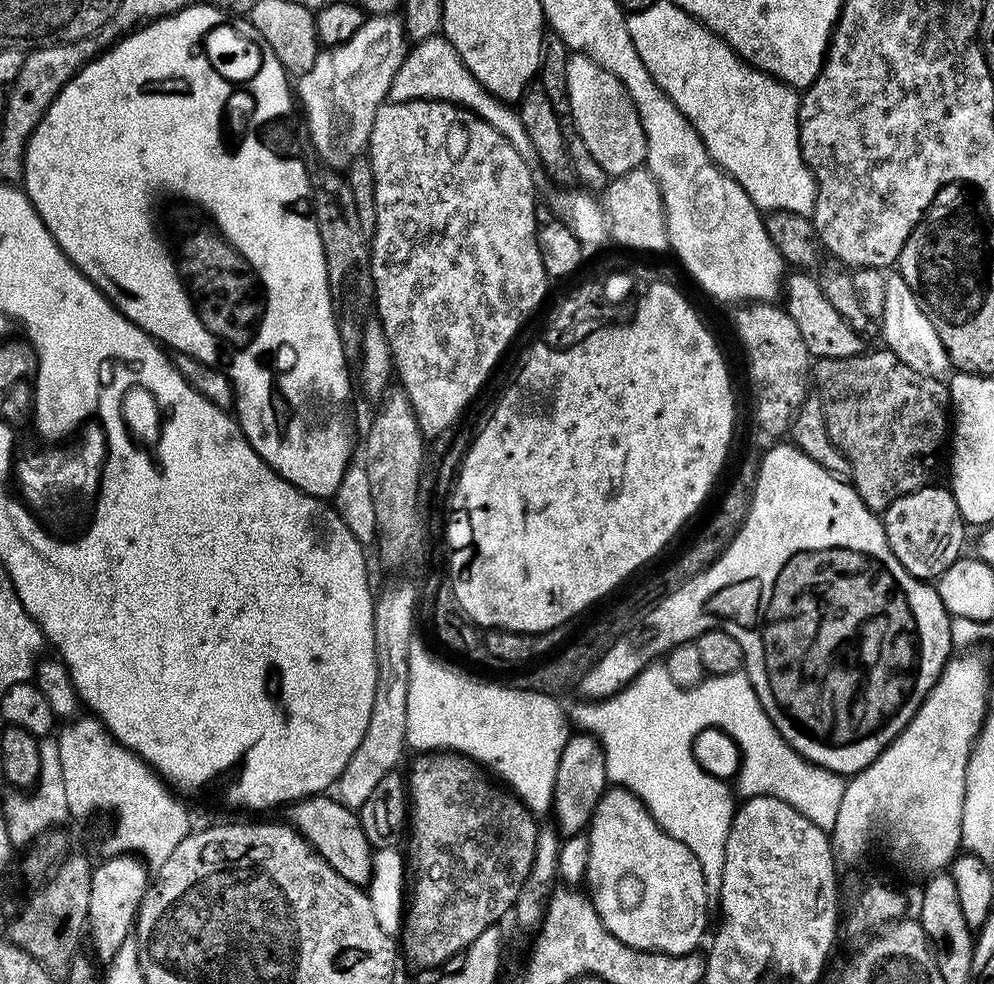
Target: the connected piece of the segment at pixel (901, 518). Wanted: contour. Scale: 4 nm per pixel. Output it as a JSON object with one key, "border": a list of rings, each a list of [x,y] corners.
{"border":[[[925,486],[916,492],[898,498],[882,513],[884,533],[890,542],[890,550],[906,566],[911,576],[929,582],[941,576],[955,560],[962,556],[966,525],[960,517],[958,506],[947,487]]]}

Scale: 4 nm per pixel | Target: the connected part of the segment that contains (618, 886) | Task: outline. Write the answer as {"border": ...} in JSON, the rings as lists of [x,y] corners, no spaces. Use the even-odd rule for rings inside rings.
{"border":[[[615,786],[609,787],[605,791],[604,797],[598,802],[598,806],[592,815],[592,822],[586,829],[586,835],[588,838],[586,885],[588,884],[589,888],[587,888],[587,891],[590,893],[592,905],[596,907],[596,913],[602,918],[606,930],[610,930],[610,934],[614,934],[614,938],[626,942],[626,946],[637,948],[638,950],[664,952],[667,956],[681,956],[687,952],[697,951],[701,947],[699,945],[700,939],[703,938],[704,931],[708,928],[708,903],[710,903],[708,887],[704,884],[702,866],[698,866],[698,858],[694,858],[694,854],[690,854],[690,850],[686,850],[686,846],[682,846],[682,842],[670,838],[670,834],[666,834],[656,825],[650,813],[648,813],[648,809],[644,807],[644,804],[633,792],[628,792],[624,788]]]}

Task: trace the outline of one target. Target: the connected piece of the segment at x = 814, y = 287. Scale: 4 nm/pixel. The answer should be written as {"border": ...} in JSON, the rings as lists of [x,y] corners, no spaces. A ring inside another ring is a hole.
{"border":[[[804,270],[793,271],[787,277],[782,304],[790,314],[790,318],[794,318],[795,324],[798,325],[798,331],[802,334],[802,342],[806,342],[809,357],[850,358],[859,356],[865,351],[865,337],[854,331],[846,322],[846,318],[842,318],[842,314],[838,314],[838,310],[830,306],[826,294],[822,294],[819,279],[815,275]]]}

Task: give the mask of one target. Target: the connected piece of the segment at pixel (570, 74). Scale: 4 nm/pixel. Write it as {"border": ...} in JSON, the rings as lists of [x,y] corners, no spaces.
{"border":[[[569,55],[566,62],[566,86],[568,87],[566,108],[572,111],[571,123],[575,124],[578,134],[594,156],[594,162],[608,172],[609,177],[625,176],[630,170],[641,167],[646,161],[646,134],[642,130],[640,116],[626,94],[622,82],[610,70],[598,66],[589,56]]]}

